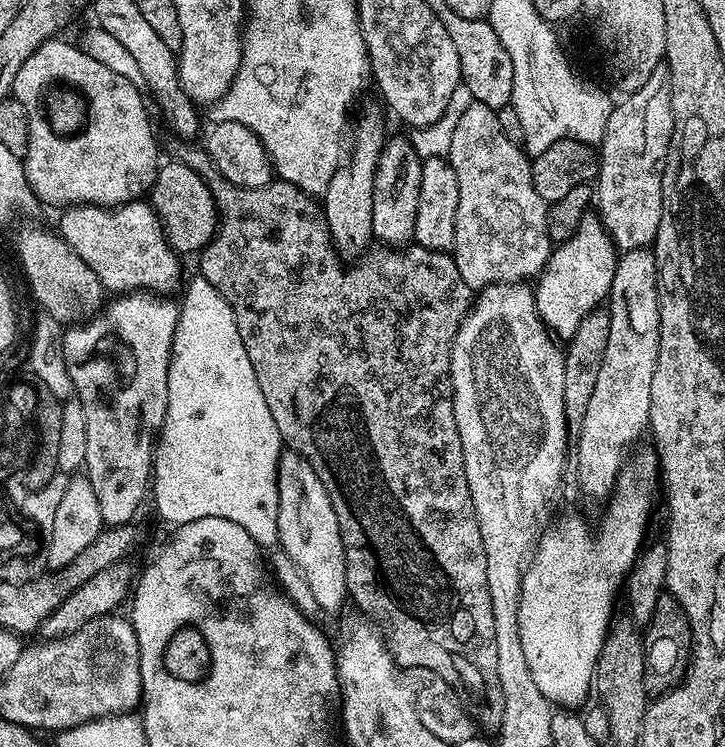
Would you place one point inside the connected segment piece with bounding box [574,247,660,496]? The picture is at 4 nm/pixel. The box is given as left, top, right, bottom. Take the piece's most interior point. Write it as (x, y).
(618, 412)

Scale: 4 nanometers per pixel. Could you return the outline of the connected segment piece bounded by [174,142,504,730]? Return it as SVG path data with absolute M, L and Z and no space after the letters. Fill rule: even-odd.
M192 142L181 144L184 145L174 152L175 159L199 172L200 177L207 182L218 213L216 234L198 256L200 272L205 280L203 283L222 298L226 298L226 302L232 307L242 346L246 346L250 366L254 366L254 378L258 378L258 390L262 390L262 398L266 398L266 406L270 406L270 414L278 426L281 441L291 451L306 458L310 466L314 466L314 474L322 478L322 486L326 486L326 494L330 494L330 506L334 506L334 514L338 514L338 526L342 534L346 586L351 603L356 603L369 616L365 617L383 636L389 654L396 659L401 669L434 670L435 675L455 682L461 689L464 687L472 695L473 702L480 707L475 709L475 719L483 727L485 724L492 730L499 729L504 703L502 682L498 678L498 642L494 642L494 610L490 606L490 586L486 582L486 550L482 550L482 534L478 531L478 518L474 514L474 502L470 498L470 486L466 482L462 442L458 438L452 405L452 340L474 304L473 289L462 282L455 255L430 250L415 242L407 246L376 246L376 249L373 247L365 251L353 263L356 265L344 272L340 265L341 257L332 246L332 236L324 221L321 205L313 197L298 190L298 186L279 178L273 179L266 186L236 188L212 165L212 159L203 147L195 148Z

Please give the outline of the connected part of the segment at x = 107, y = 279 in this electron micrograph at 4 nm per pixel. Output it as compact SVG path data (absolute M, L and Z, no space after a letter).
M143 199L132 200L115 208L100 208L96 204L73 204L65 207L60 216L59 235L71 246L74 254L94 270L104 289L112 294L127 294L129 292L145 291L151 294L172 294L176 283L180 280L180 260L164 236L160 219L156 217L151 203Z

